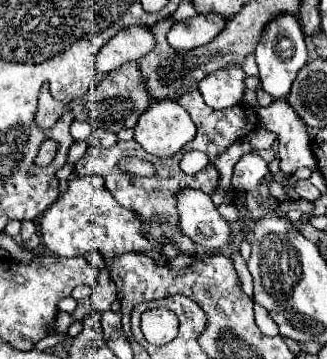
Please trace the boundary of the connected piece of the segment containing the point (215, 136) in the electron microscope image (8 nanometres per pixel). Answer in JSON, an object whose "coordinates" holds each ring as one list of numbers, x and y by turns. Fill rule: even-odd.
{"coordinates":[[192,90,192,92,184,94,184,96,180,96,178,102,190,112,190,116,192,116,196,128,198,128,198,134,196,134,196,138,188,144,188,148,206,152,208,158,210,158,210,162,214,162,214,160,216,160,224,150,228,150,236,140,240,140,240,138,244,138,246,134,250,134,252,124,250,124,248,118,258,118,256,112,254,112,250,106,246,106,246,104,236,104,236,106,224,108,224,110,212,110,210,106,206,106,206,102,204,102,204,98,200,96,198,90]]}

